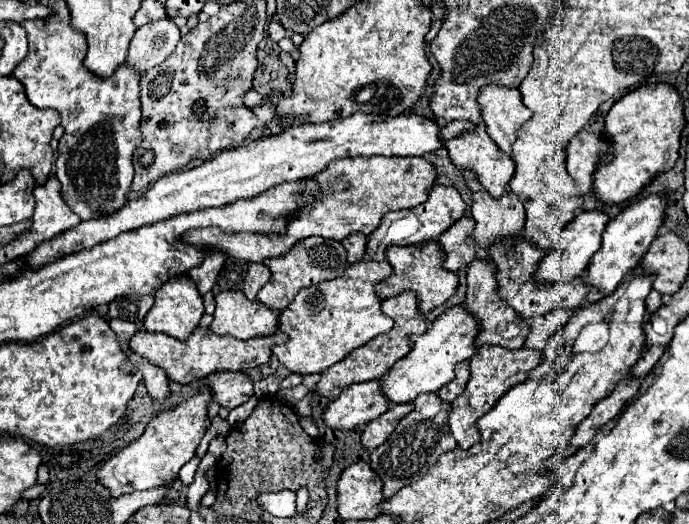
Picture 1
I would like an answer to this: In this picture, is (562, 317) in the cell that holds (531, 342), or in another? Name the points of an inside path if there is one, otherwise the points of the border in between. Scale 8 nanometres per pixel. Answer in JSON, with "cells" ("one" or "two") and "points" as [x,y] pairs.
{"cells":"one","points":[[545,328]]}

